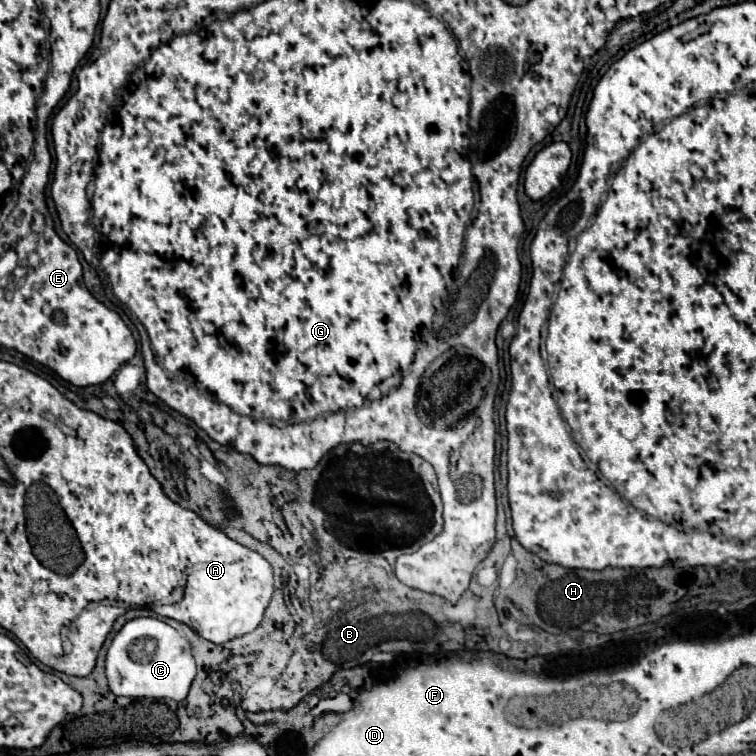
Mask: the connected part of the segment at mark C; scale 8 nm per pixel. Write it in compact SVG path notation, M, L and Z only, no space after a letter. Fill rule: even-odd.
M133 618L115 634L107 650L105 674L109 690L115 696L153 700L171 698L179 702L185 700L195 678L195 660L189 642L175 628L159 618Z

